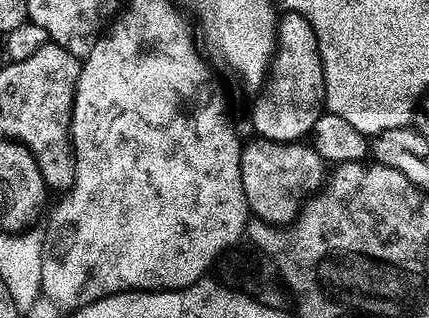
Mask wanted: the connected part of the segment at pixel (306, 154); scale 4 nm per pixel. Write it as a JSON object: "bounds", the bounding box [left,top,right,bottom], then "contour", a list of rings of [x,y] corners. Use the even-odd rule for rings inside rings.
{"bounds":[240,138,324,225],"contour":[[[261,138],[246,140],[242,145],[240,158],[240,178],[244,182],[244,198],[248,202],[251,213],[257,219],[269,224],[284,225],[298,215],[299,208],[311,194],[318,191],[324,183],[324,161],[321,154],[306,142],[286,143]]]}

